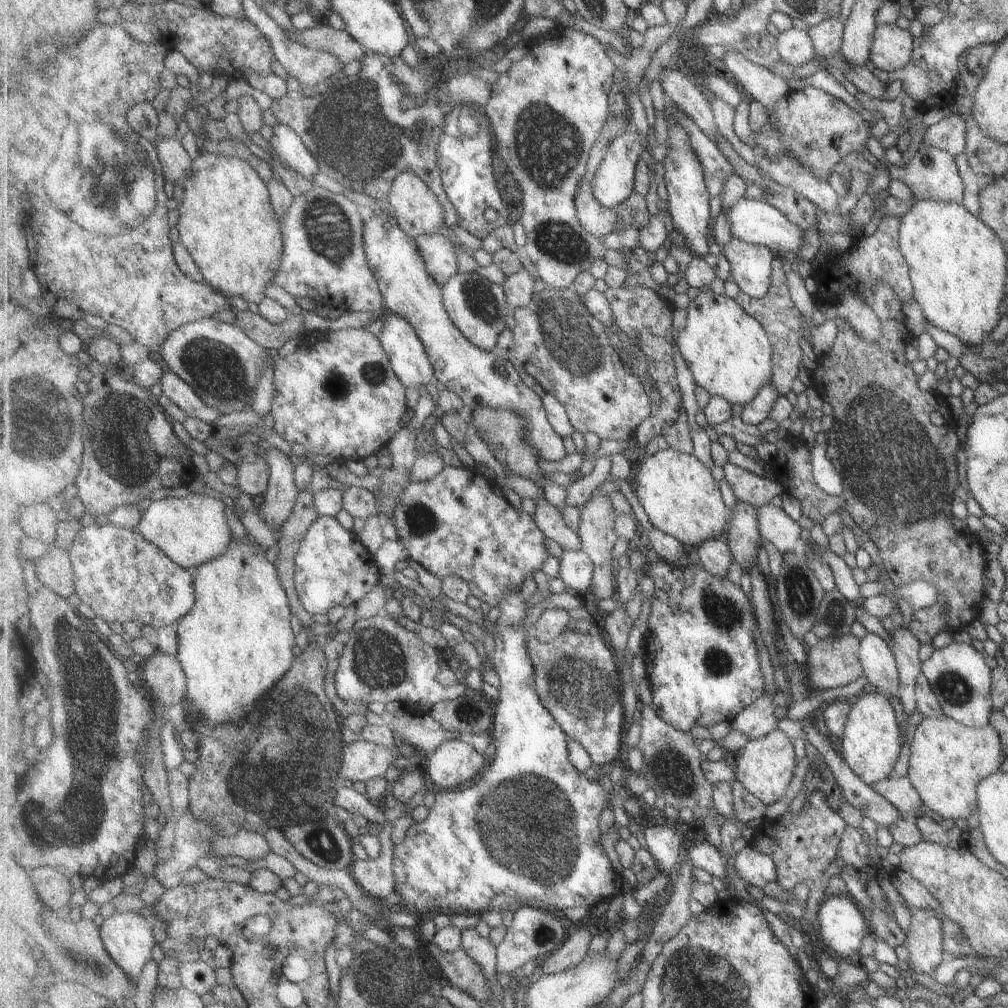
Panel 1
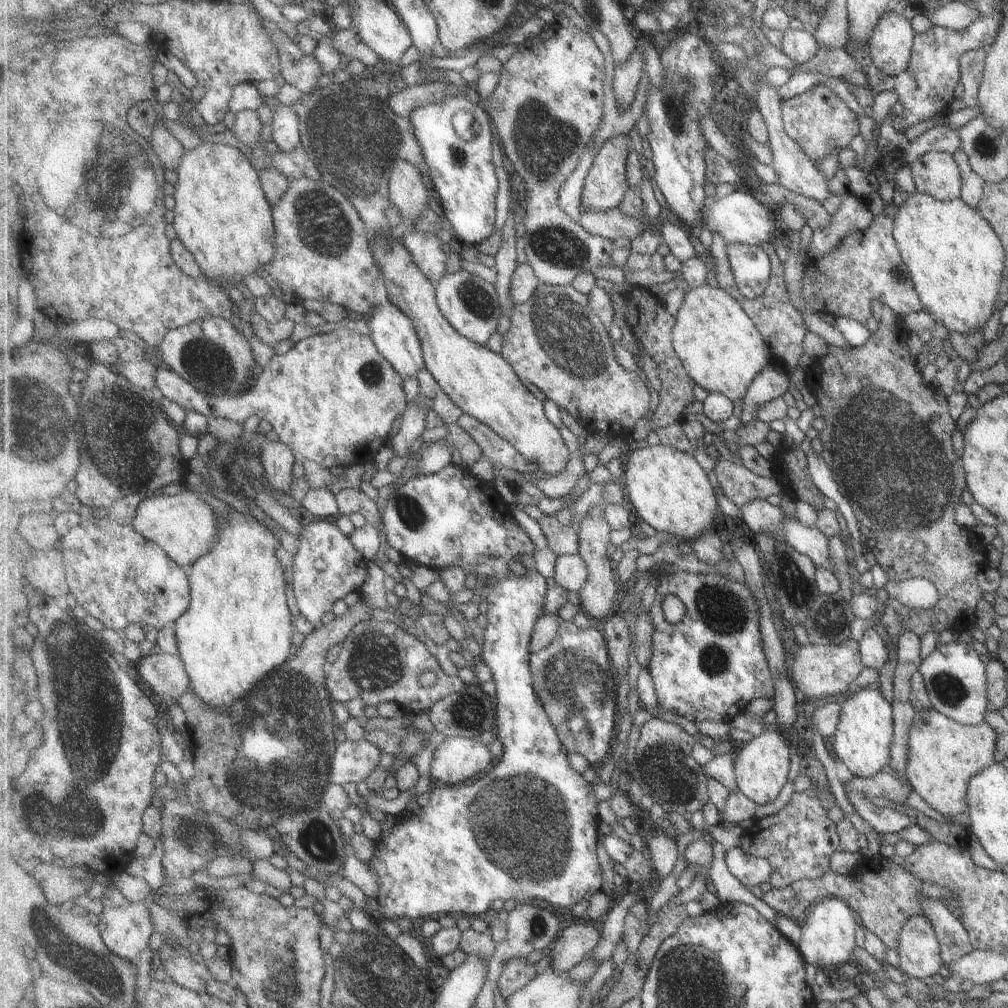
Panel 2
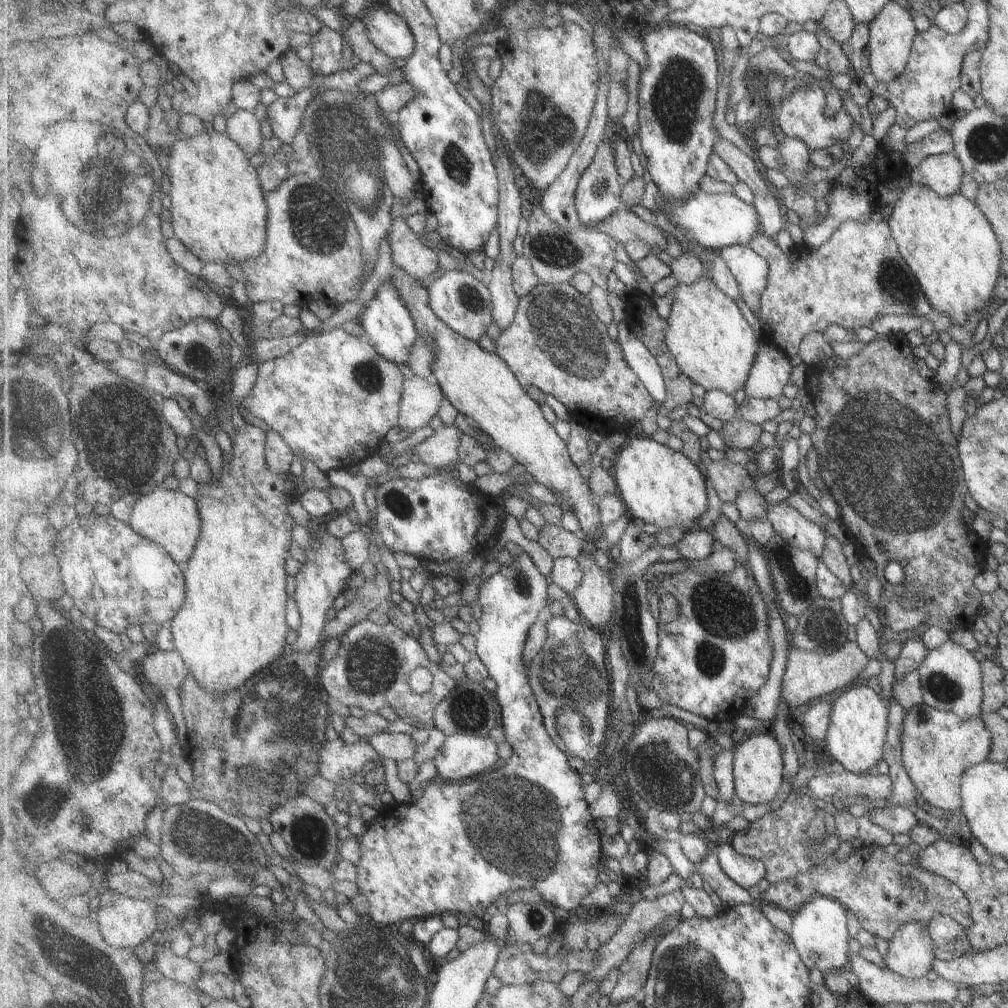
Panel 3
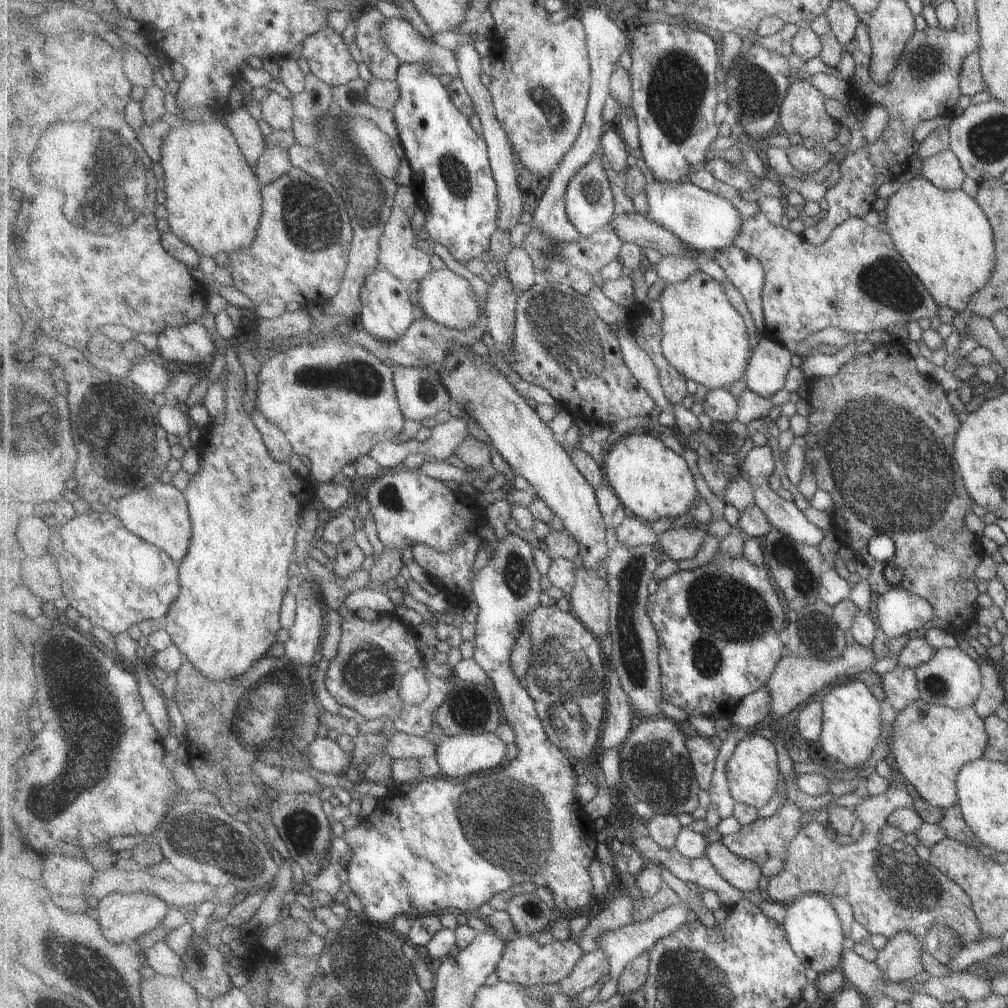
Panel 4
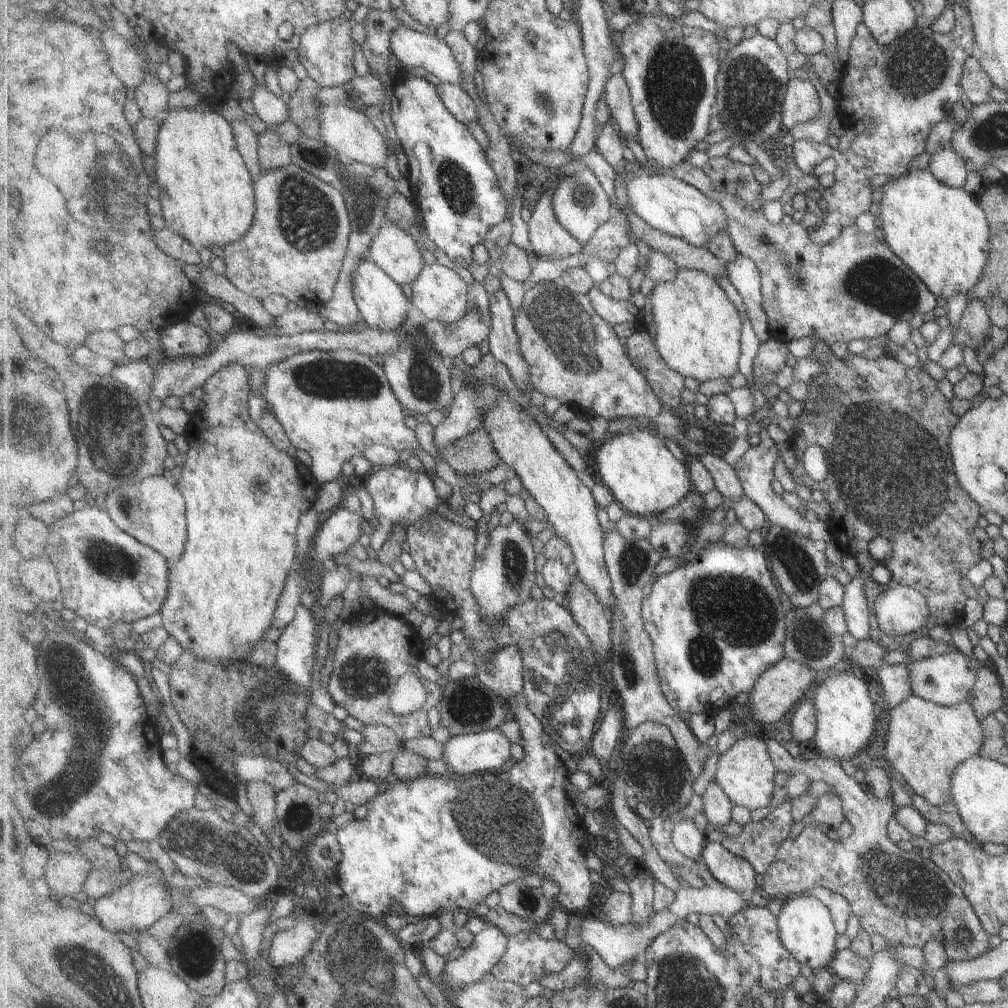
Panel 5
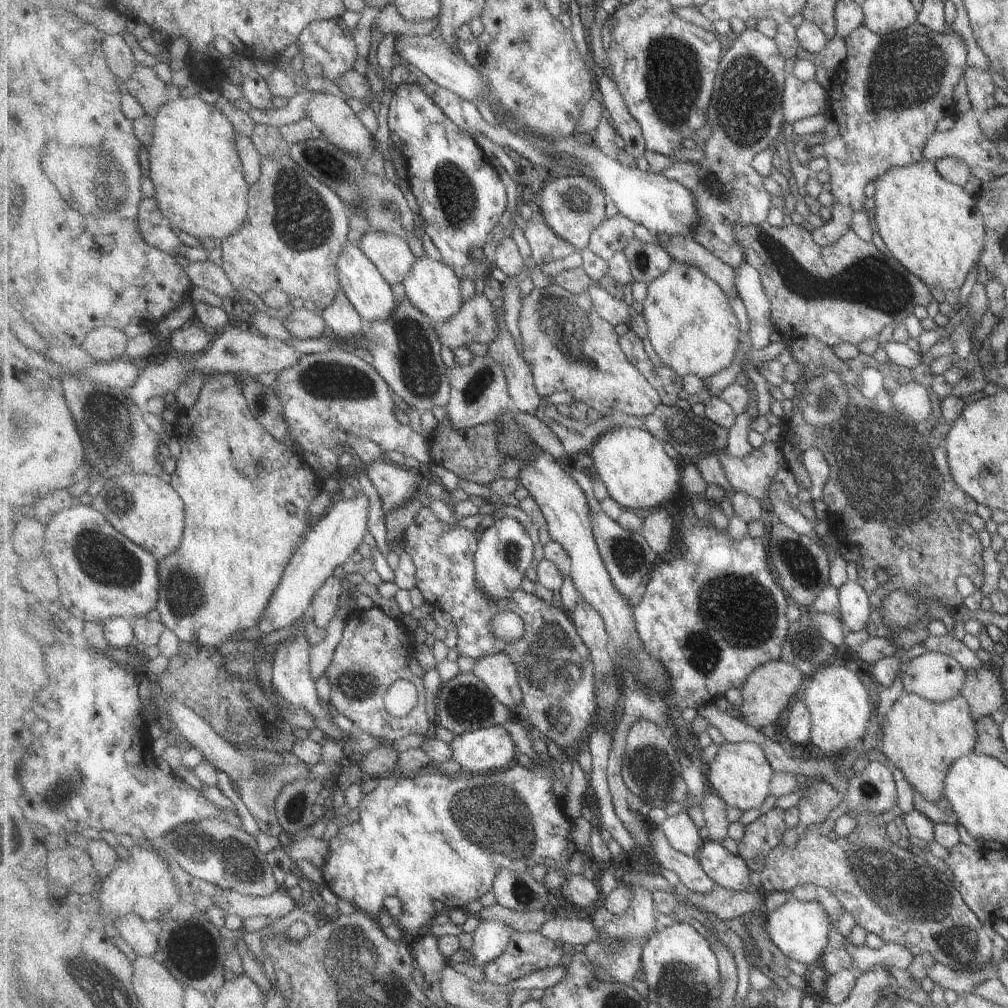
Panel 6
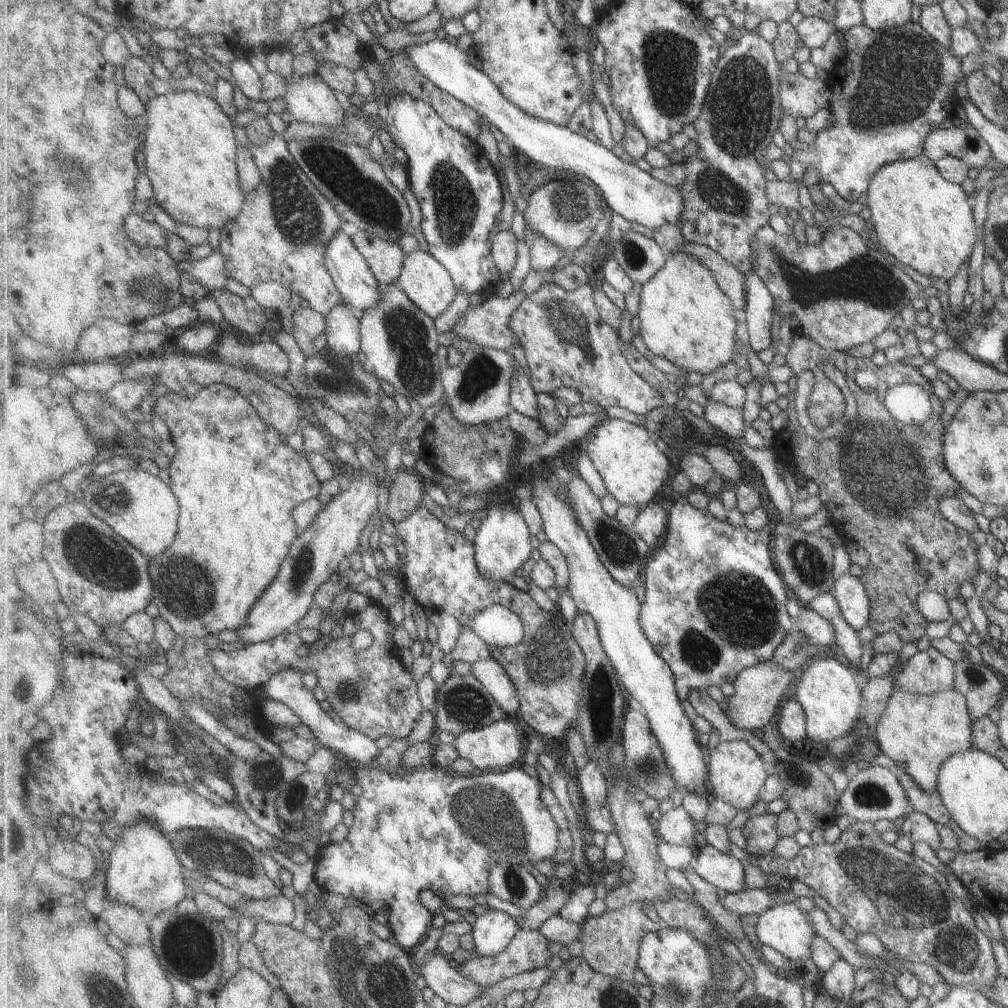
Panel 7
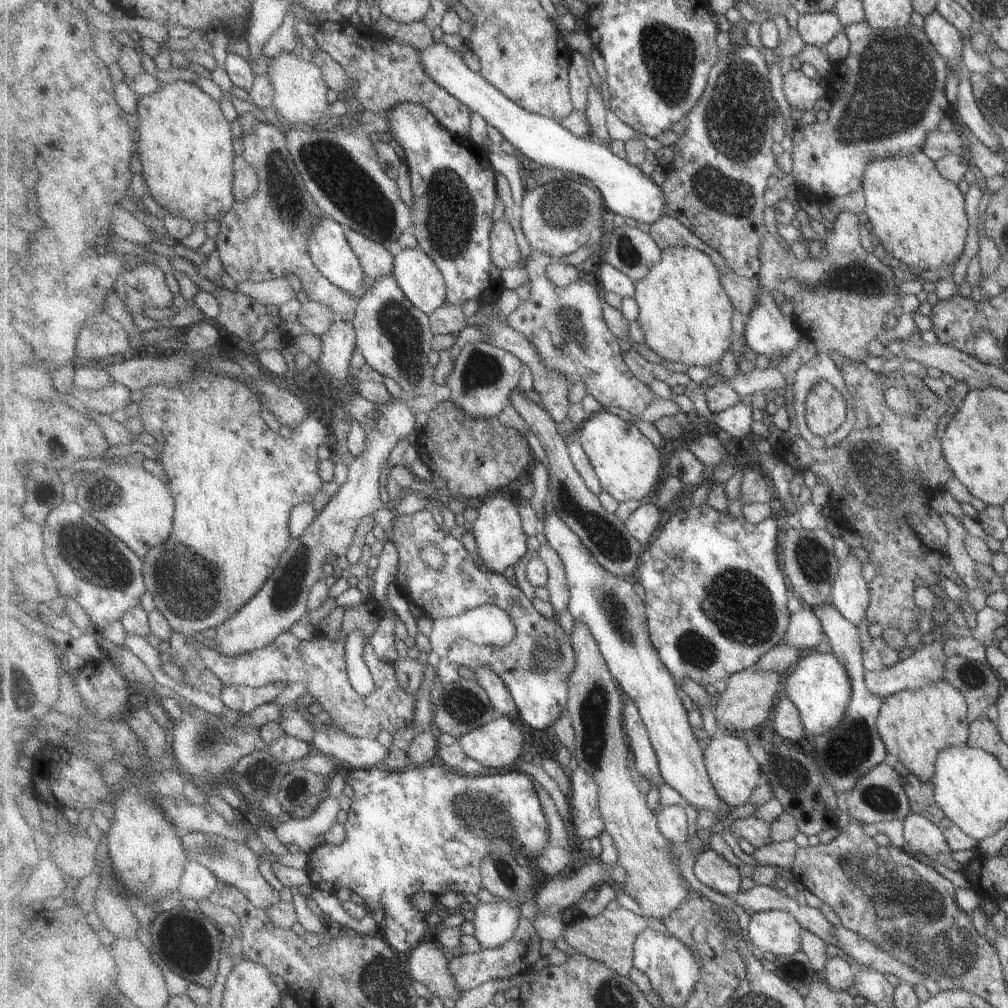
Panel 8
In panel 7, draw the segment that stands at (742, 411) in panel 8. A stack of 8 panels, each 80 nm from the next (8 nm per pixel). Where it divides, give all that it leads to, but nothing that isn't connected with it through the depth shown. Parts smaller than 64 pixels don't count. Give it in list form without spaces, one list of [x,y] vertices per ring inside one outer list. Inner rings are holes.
[[[711,400],[705,404],[704,417],[718,430],[731,438],[739,437],[745,430],[745,418],[741,409],[724,404],[717,404]]]

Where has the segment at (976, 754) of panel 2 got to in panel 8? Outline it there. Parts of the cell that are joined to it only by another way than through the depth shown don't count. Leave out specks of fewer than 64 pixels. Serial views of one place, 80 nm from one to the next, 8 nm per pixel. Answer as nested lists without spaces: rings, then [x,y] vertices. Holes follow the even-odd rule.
[[[945,680],[934,681],[918,689],[905,689],[888,696],[883,700],[876,723],[889,757],[899,760],[903,768],[917,776],[921,782],[927,782],[933,776],[935,760],[940,751],[951,745],[954,747],[965,745],[968,737],[965,696]]]

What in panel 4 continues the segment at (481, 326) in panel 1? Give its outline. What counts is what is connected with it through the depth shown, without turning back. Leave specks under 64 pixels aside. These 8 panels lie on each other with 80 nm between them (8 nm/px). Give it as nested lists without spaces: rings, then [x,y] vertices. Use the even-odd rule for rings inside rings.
[[[446,266],[440,270],[432,270],[425,278],[422,278],[418,289],[417,306],[419,310],[422,306],[423,314],[427,318],[446,327],[464,331],[471,329],[482,318],[484,302],[479,298],[468,278]]]

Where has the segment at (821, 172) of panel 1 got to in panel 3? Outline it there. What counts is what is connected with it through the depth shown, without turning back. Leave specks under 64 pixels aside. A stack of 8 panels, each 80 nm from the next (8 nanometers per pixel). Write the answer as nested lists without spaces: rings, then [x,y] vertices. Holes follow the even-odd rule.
[[[817,83],[808,84],[798,88],[782,100],[776,120],[780,130],[795,140],[804,140],[810,149],[829,148],[831,144],[845,145],[845,138],[851,138],[853,134],[853,118],[851,114],[841,106],[840,111],[832,117],[827,117],[826,90]]]

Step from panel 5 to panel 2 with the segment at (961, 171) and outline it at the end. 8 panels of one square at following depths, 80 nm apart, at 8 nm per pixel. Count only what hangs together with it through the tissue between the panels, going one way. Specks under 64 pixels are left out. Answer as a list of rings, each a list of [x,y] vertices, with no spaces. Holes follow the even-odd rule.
[[[924,152],[909,167],[911,182],[918,193],[940,201],[959,197],[959,170],[949,153]]]

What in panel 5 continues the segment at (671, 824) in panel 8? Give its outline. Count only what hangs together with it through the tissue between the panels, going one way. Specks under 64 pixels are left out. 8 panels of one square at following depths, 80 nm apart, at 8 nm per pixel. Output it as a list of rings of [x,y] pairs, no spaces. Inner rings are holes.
[[[686,818],[674,826],[672,841],[674,847],[694,861],[701,859],[703,849],[708,843],[703,831],[699,830],[692,819]]]

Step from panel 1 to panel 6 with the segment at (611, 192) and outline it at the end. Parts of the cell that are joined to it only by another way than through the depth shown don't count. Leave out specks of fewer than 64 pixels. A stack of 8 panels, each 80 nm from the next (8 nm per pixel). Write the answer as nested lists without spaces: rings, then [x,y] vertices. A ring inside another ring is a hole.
[[[579,174],[558,178],[548,184],[535,198],[535,206],[539,206],[547,224],[565,240],[574,244],[579,252],[590,244],[590,238],[599,225],[606,220],[606,192],[599,188],[593,180]]]

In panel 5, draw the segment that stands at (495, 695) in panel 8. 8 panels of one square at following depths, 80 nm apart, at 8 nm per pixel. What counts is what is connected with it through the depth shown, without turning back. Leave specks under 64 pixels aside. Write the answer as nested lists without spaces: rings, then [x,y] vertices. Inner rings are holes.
[[[510,644],[497,652],[487,667],[477,665],[476,676],[508,702],[512,696],[523,692],[524,670],[520,646]]]

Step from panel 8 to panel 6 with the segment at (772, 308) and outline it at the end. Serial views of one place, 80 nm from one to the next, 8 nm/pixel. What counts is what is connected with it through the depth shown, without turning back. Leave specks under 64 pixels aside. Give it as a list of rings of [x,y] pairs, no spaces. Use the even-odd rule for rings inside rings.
[[[749,261],[736,268],[736,287],[746,308],[751,346],[755,349],[774,347],[771,342],[774,324],[770,315],[770,298],[764,290],[761,273]]]

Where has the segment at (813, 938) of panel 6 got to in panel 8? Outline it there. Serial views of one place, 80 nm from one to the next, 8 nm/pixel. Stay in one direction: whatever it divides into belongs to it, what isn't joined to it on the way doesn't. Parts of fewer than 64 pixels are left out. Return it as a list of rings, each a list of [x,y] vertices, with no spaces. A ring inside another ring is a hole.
[[[769,910],[751,914],[747,939],[761,952],[789,955],[801,951],[803,930],[789,912]]]

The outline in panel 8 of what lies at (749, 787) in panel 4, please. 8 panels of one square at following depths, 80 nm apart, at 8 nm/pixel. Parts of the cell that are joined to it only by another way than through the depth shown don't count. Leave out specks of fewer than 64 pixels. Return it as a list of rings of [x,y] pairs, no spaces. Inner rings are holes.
[[[729,735],[725,738],[711,739],[703,749],[710,782],[717,795],[733,808],[749,804],[751,794],[754,794],[755,788],[760,786],[758,781],[762,777],[762,766],[759,766],[759,762],[751,756],[749,744],[743,738]]]

